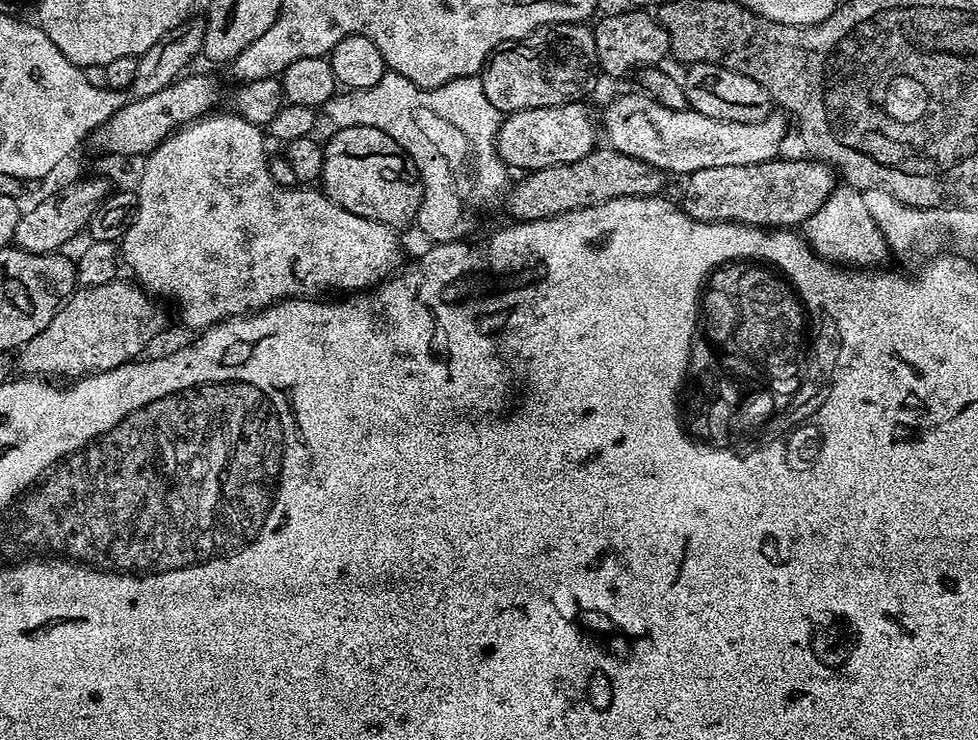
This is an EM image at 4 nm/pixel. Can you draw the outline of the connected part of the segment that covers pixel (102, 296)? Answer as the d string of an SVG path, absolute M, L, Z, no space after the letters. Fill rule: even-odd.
M117 278L102 286L77 287L60 305L54 318L50 318L50 326L46 326L42 334L34 334L34 338L19 349L18 368L20 364L24 371L21 373L31 373L36 378L79 378L114 370L139 357L144 344L163 330L164 316L156 305L159 303L139 283L128 280Z

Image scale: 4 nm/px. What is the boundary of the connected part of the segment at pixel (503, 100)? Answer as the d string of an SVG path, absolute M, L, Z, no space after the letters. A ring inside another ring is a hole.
M584 22L547 24L545 28L536 28L522 38L502 42L494 51L488 53L488 59L479 73L482 90L486 90L490 106L494 106L502 114L535 108L556 108L559 104L579 101L595 86L595 76L598 76L598 65L594 50L594 34L592 28Z

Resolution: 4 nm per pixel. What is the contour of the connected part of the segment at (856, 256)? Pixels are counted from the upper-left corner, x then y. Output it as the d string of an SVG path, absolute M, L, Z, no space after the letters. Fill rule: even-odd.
M847 186L833 189L823 206L805 221L804 236L817 255L842 266L872 268L888 254L883 234L872 220L862 193Z

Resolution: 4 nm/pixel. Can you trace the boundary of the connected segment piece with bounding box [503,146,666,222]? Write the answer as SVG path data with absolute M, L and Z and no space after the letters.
M607 146L593 148L590 154L586 154L586 158L578 158L578 162L546 166L521 176L524 177L517 184L515 181L503 197L504 204L512 215L511 219L516 222L545 220L551 216L561 216L570 210L598 206L614 198L655 196L665 191L663 188L666 180L665 173L660 169Z

